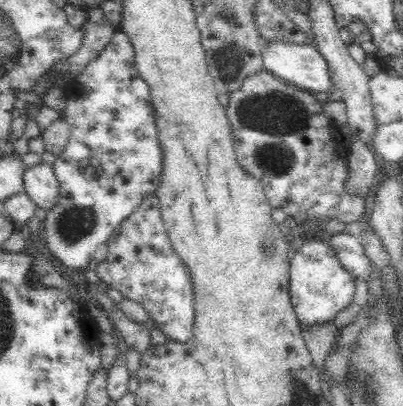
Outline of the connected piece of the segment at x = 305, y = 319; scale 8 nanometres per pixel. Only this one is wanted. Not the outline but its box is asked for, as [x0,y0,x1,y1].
[289,236,356,326]

